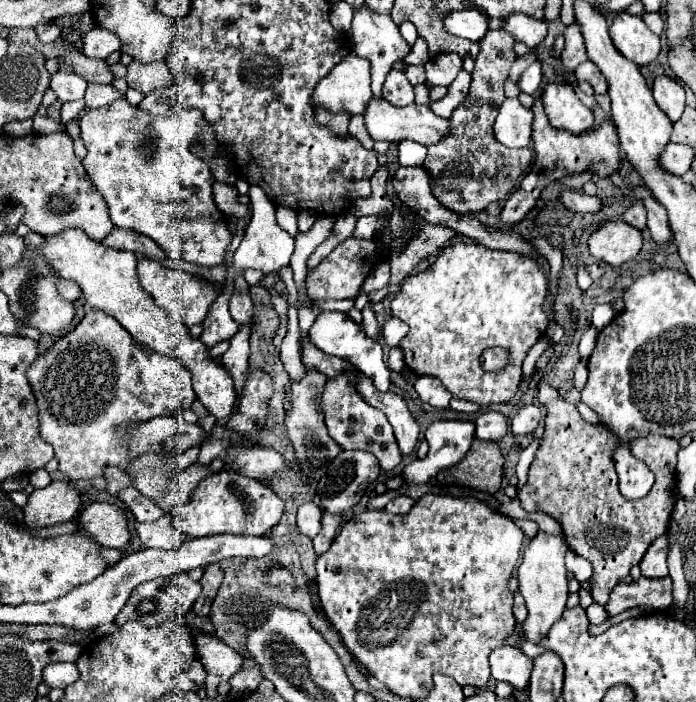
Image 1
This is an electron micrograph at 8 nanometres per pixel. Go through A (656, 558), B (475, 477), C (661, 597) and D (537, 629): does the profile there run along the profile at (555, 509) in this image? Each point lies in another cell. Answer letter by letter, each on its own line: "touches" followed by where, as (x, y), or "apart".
A: touches (650, 545)
B: apart
C: touches (611, 589)
D: touches (565, 542)

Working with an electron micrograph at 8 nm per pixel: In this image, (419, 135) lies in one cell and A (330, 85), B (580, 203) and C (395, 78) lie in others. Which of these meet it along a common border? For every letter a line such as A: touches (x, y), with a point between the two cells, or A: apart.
A: touches (364, 105)
B: apart
C: touches (396, 105)

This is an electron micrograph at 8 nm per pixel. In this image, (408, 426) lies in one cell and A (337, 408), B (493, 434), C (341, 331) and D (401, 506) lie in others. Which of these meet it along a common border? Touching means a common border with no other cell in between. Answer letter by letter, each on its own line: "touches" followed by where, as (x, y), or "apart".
A: touches (379, 411)
B: apart
C: touches (373, 382)
D: apart

